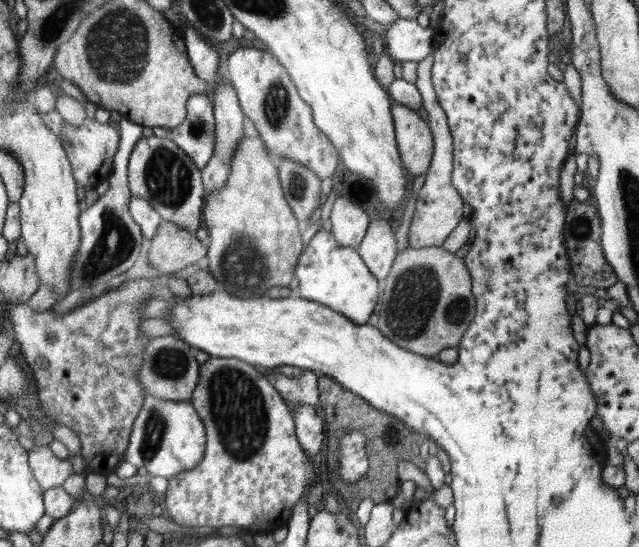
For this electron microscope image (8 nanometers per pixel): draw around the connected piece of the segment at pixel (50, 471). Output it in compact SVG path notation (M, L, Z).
M47 445L33 447L28 451L28 463L43 490L61 486L74 472L70 461L59 459Z

